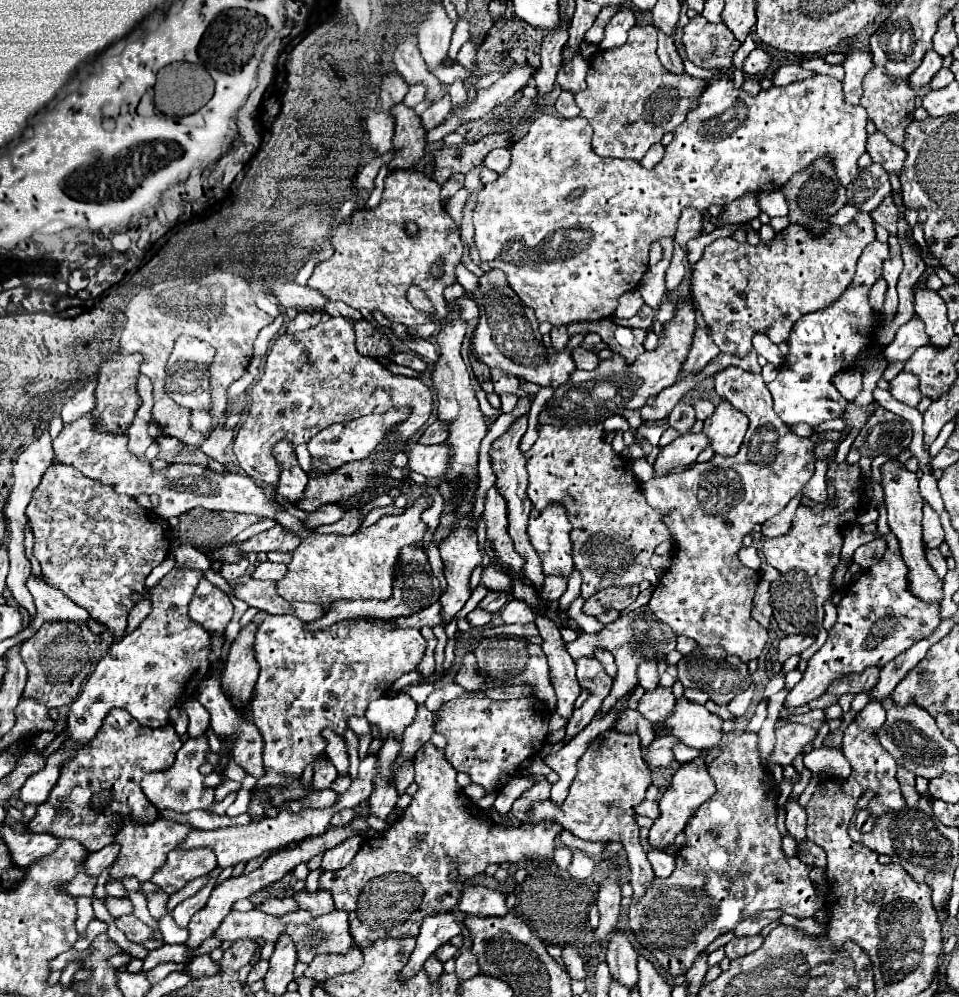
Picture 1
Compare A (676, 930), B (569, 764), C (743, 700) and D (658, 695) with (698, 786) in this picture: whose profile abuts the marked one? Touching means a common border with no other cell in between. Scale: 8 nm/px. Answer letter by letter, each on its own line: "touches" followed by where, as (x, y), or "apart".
A: touches (706, 800)
B: apart
C: apart
D: apart

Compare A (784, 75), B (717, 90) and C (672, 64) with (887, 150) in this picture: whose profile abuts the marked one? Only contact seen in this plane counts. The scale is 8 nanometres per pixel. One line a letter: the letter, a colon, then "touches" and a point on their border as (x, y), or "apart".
A: apart
B: touches (865, 143)
C: apart

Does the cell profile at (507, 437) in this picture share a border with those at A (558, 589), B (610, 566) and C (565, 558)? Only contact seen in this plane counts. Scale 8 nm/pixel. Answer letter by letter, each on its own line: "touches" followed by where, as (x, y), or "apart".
A: touches (542, 586)
B: touches (528, 481)
C: touches (533, 545)

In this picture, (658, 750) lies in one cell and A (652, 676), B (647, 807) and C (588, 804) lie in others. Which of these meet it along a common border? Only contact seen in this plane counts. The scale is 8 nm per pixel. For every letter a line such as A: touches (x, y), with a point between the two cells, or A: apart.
A: apart
B: apart
C: touches (644, 760)

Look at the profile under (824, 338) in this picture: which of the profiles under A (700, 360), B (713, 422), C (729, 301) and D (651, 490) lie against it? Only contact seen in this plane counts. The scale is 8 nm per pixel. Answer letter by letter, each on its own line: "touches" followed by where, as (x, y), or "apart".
A: apart
B: apart
C: touches (838, 298)
D: touches (773, 407)

